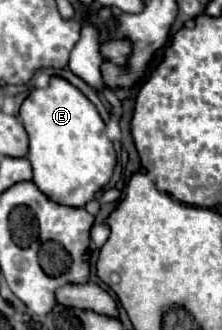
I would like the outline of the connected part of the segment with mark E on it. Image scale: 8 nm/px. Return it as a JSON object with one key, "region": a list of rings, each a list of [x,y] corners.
{"region":[[[54,77],[48,89],[34,89],[30,97],[22,103],[20,119],[30,137],[30,153],[28,159],[34,169],[34,185],[48,195],[48,199],[66,205],[66,207],[84,207],[94,195],[110,181],[112,171],[116,167],[116,151],[112,141],[106,137],[104,121],[98,115],[96,107],[68,81]]]}

